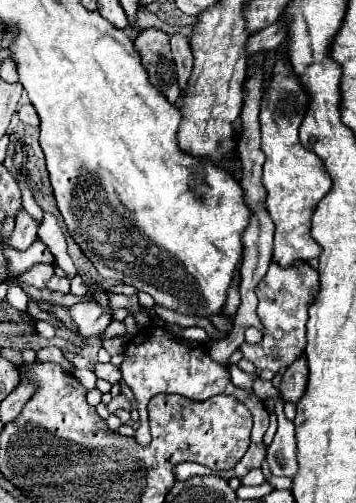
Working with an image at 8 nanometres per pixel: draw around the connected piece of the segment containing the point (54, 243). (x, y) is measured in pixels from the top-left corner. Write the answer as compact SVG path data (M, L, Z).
M45 212L43 224L39 228L39 240L49 248L49 252L55 256L55 264L61 266L67 274L69 280L73 280L77 276L77 268L73 264L73 260L67 254L67 244L65 244L65 236L61 232L59 222L55 220L53 214Z

